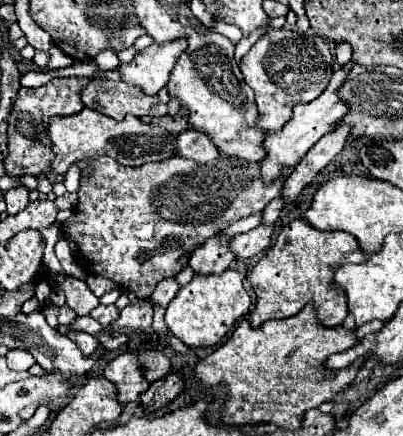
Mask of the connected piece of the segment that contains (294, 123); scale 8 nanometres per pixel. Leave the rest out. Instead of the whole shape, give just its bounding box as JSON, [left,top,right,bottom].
[262,61,354,183]

